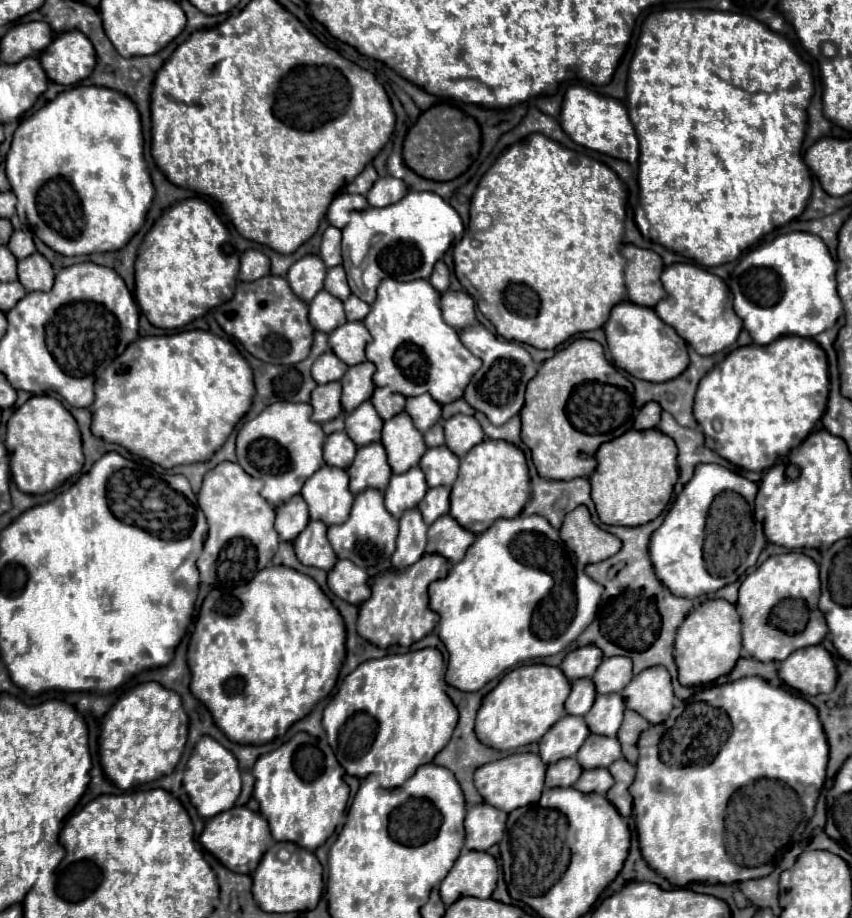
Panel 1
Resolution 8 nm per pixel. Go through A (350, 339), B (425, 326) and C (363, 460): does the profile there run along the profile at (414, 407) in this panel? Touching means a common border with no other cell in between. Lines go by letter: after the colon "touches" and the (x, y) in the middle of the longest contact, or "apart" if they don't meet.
A: apart
B: touches (429, 394)
C: apart

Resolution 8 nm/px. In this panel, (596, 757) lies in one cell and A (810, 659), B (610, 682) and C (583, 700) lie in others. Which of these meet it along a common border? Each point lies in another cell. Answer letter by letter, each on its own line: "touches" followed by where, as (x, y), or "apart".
A: apart
B: apart
C: apart

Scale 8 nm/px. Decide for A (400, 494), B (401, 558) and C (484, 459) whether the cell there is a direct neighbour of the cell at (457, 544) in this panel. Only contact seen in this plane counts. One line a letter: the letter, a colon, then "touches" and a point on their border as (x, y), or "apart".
A: apart
B: touches (426, 539)
C: touches (460, 524)

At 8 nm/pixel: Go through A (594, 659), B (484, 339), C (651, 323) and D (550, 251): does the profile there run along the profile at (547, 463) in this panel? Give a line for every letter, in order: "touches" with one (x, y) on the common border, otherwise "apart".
A: apart
B: touches (526, 388)
C: touches (619, 369)
D: touches (564, 344)

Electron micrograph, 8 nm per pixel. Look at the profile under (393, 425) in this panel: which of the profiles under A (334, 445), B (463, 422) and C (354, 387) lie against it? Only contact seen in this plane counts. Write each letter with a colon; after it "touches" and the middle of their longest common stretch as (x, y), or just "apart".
A: apart
B: apart
C: apart

